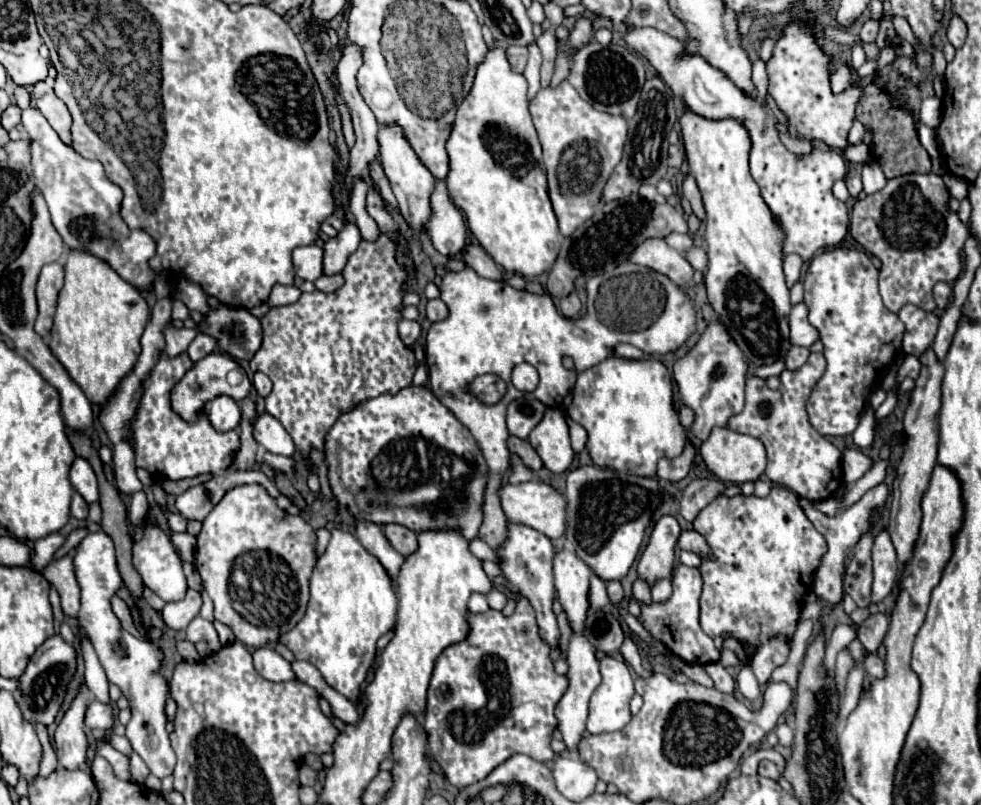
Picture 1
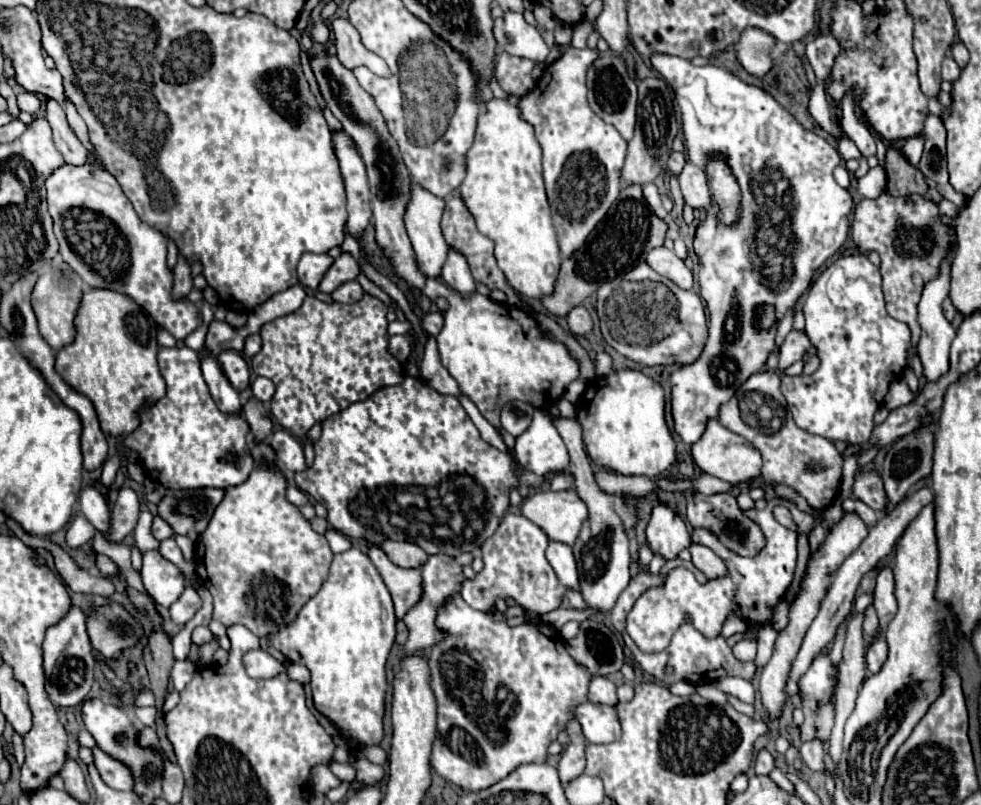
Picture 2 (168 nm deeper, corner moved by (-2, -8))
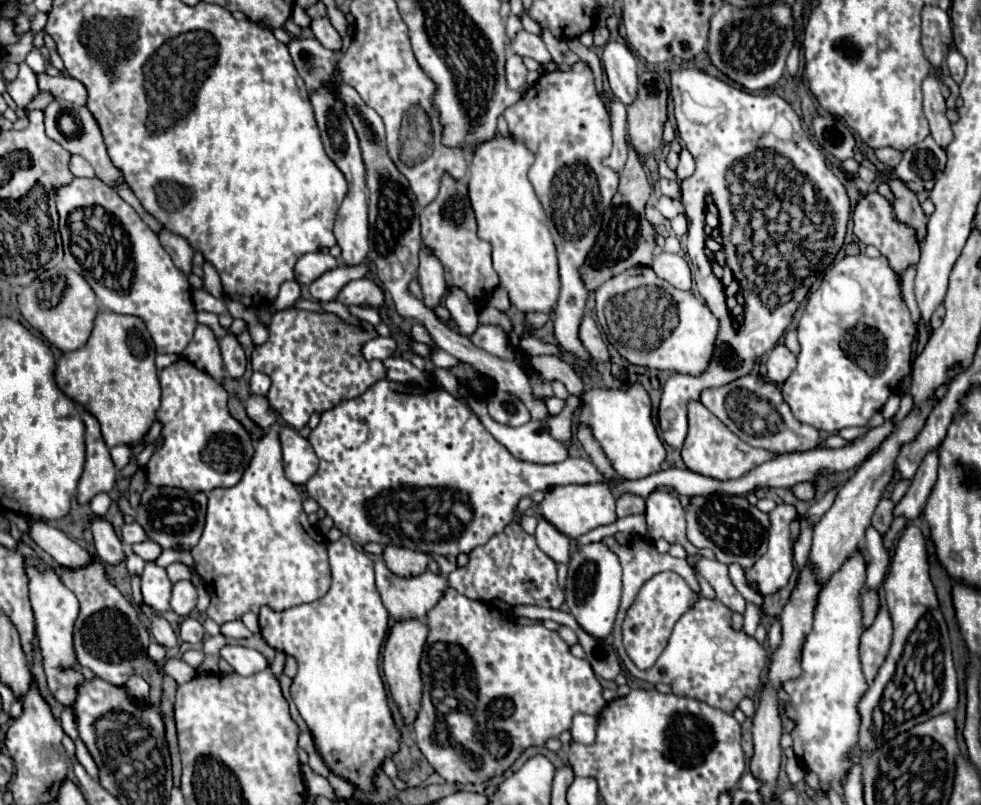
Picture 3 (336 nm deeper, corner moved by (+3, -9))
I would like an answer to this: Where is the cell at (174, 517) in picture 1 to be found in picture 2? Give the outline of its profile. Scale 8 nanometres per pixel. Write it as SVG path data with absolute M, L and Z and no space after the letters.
M155 517L155 519L153 519L153 535L155 535L159 541L163 541L163 539L167 539L167 537L175 537L175 531L173 531L173 527L171 527L165 519Z

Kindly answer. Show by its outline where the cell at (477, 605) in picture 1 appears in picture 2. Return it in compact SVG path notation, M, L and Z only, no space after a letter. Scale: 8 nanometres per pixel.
M507 513L501 519L497 531L483 543L483 571L477 573L473 581L463 581L461 597L469 607L477 611L489 611L495 605L497 597L515 597L515 601L523 609L533 609L539 615L557 609L561 605L565 589L561 589L553 567L545 559L547 545L549 539L537 525L521 515Z

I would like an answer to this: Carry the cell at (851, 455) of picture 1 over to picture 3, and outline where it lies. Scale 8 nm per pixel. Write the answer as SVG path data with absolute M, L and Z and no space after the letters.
M882 498L880 504L878 504L878 508L874 510L872 526L884 536L888 532L890 524L892 524L892 520L894 520L894 502L888 500L888 498Z

